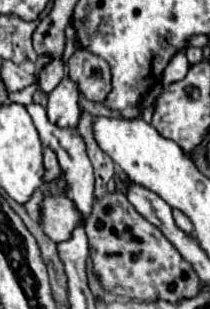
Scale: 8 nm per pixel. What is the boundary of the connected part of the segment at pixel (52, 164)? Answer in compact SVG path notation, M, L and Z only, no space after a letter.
M44 147L44 169L46 169L46 175L44 175L46 183L60 175L60 165L58 165L58 159L56 159L56 151L50 149L50 147Z

